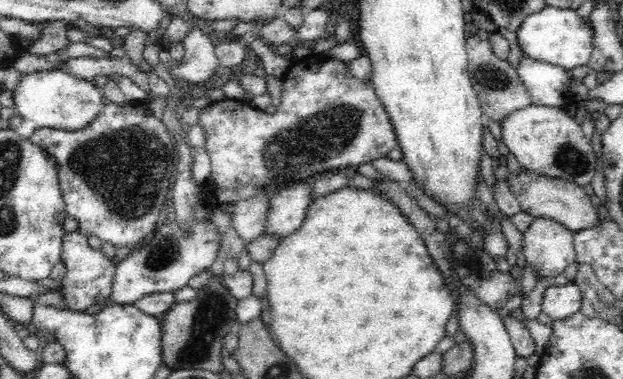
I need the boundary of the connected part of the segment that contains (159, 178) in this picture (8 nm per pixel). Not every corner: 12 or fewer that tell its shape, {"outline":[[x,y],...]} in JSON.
{"outline":[[142,99],[40,128],[77,233],[143,244],[175,174]]}

